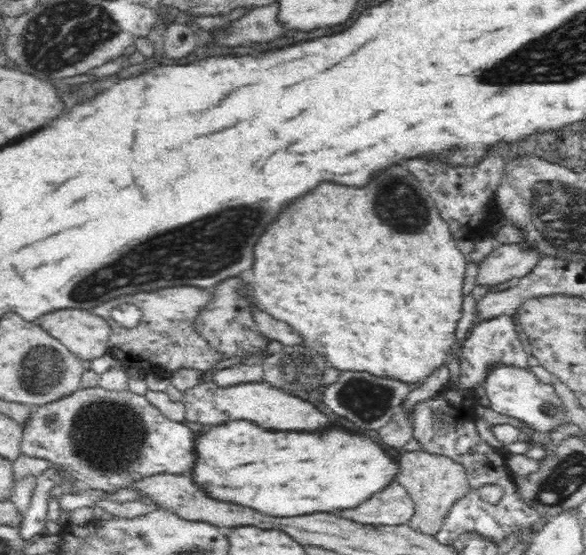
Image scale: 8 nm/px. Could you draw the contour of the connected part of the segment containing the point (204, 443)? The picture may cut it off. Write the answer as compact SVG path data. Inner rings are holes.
M230 421L224 425L216 428L211 428L208 432L200 432L197 441L197 454L198 454L198 473L193 473L191 476L196 478L197 481L202 481L202 487L210 493L210 497L218 497L220 501L234 501L238 505L248 505L252 509L258 509L262 513L274 515L274 517L294 517L294 515L306 515L306 513L320 513L320 511L334 511L334 509L352 509L358 507L362 501L370 499L377 491L384 491L392 481L396 481L398 472L400 472L400 465L396 463L392 457L388 457L388 453L374 443L370 437L366 435L356 435L356 433L348 433L346 429L336 429L330 427L326 429L326 433L322 431L314 431L314 433L284 433L284 431L266 431L258 425L254 425L250 421Z

